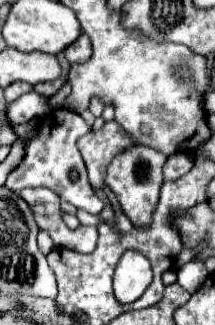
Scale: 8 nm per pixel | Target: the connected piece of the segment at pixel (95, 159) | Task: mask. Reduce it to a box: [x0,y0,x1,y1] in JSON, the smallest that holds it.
[77,122,135,188]

